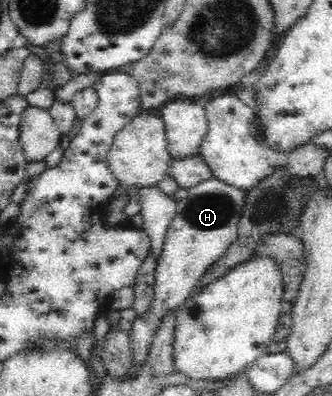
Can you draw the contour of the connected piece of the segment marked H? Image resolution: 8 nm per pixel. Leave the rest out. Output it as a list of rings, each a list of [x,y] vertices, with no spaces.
[[[213,176],[211,179],[199,182],[188,189],[187,197],[181,199],[176,205],[176,214],[165,235],[165,245],[163,245],[163,257],[159,261],[156,269],[155,281],[155,301],[151,315],[145,319],[136,318],[133,321],[133,332],[131,333],[131,346],[135,352],[135,371],[131,373],[131,379],[140,366],[140,361],[144,358],[151,343],[153,332],[158,324],[158,319],[166,312],[167,308],[177,308],[196,291],[196,283],[201,279],[203,273],[210,265],[221,257],[221,254],[237,239],[238,223],[241,219],[243,209],[247,201],[245,190]]]

